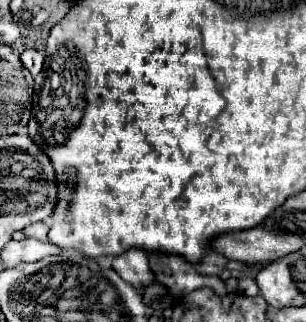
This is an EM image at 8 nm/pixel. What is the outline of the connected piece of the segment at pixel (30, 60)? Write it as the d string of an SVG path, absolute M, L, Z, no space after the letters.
M24 50L24 54L20 56L24 66L30 70L32 76L36 76L38 72L42 71L42 64L44 64L44 56L36 50Z

